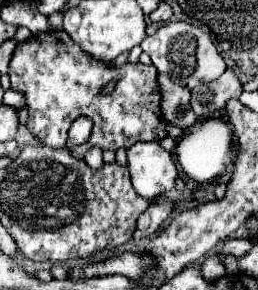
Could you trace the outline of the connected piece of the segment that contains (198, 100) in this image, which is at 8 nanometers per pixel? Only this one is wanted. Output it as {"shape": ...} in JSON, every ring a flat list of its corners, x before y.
{"shape":[[225,69,225,73,219,79,211,83,201,83,191,91,191,107,195,115,203,119,223,109,231,97,239,97,241,93,241,81,233,73,233,69]]}

